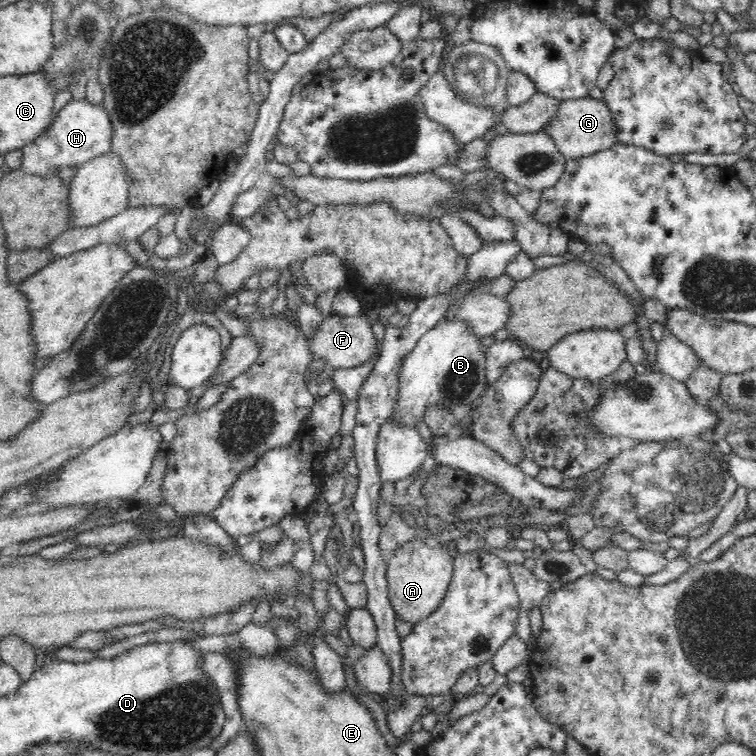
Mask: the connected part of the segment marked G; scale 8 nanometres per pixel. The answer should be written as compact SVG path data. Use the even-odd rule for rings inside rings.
M592 97L558 100L558 110L556 114L546 122L546 126L541 129L548 134L562 156L568 159L582 158L599 152L608 150L616 144L616 125L612 121L612 113L604 101L598 101Z

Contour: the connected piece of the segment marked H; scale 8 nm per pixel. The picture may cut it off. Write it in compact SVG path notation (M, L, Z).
M86 98L72 100L57 112L52 122L34 142L21 148L20 169L31 175L50 177L62 168L78 168L97 156L110 152L112 123L103 105L92 105Z

